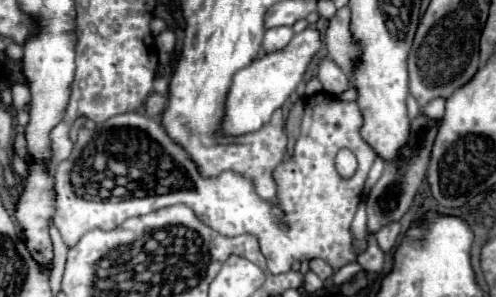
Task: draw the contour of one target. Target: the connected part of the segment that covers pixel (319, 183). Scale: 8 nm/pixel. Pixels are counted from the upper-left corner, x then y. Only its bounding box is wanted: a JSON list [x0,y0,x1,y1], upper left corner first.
[54,93,376,273]

